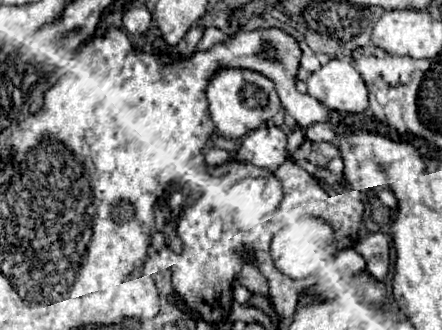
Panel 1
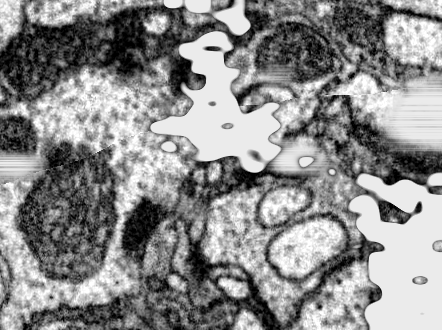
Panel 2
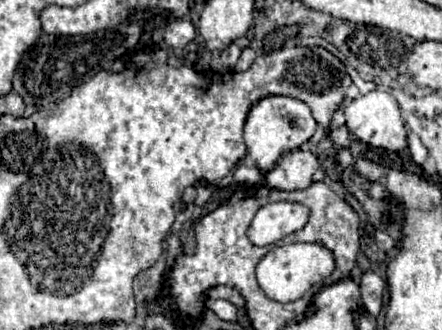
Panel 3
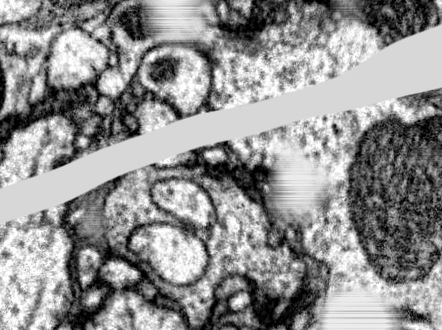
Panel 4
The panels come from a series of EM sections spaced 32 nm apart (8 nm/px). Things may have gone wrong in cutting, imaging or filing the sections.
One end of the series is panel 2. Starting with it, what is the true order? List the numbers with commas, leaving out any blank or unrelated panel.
2, 3, 4, 1

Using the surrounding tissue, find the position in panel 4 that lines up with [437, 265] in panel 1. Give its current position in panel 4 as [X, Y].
[28, 276]

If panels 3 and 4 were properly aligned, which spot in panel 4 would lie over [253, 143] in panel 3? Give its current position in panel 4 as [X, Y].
[201, 96]

